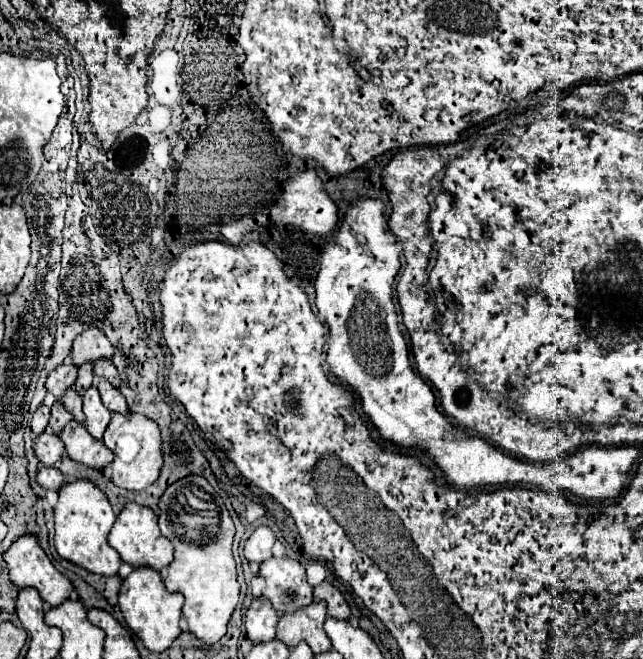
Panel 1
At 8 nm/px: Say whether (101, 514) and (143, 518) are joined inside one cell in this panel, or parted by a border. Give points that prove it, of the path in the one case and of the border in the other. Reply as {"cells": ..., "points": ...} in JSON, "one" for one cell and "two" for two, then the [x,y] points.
{"cells":"two","points":[[118,511],[116,522],[112,525],[112,530],[108,535],[108,543],[118,551],[121,561]]}

